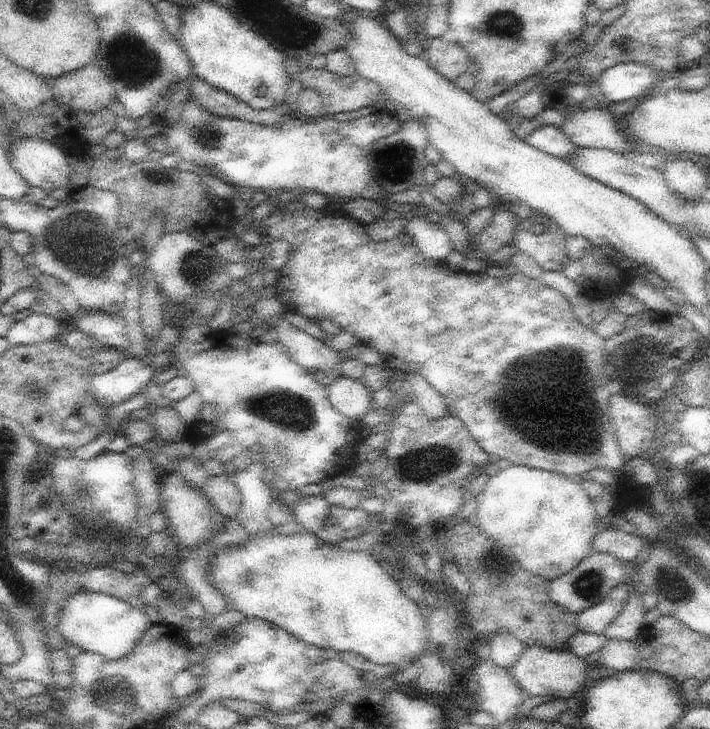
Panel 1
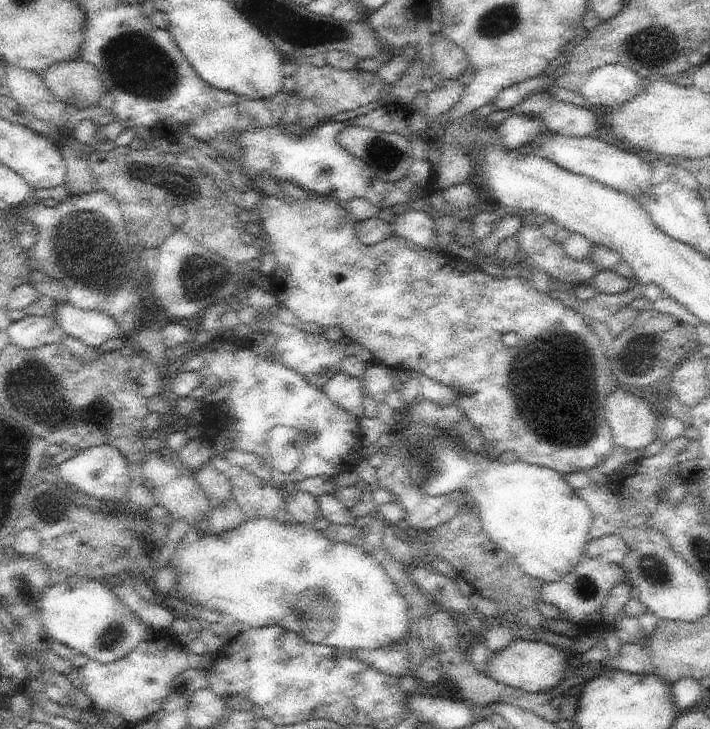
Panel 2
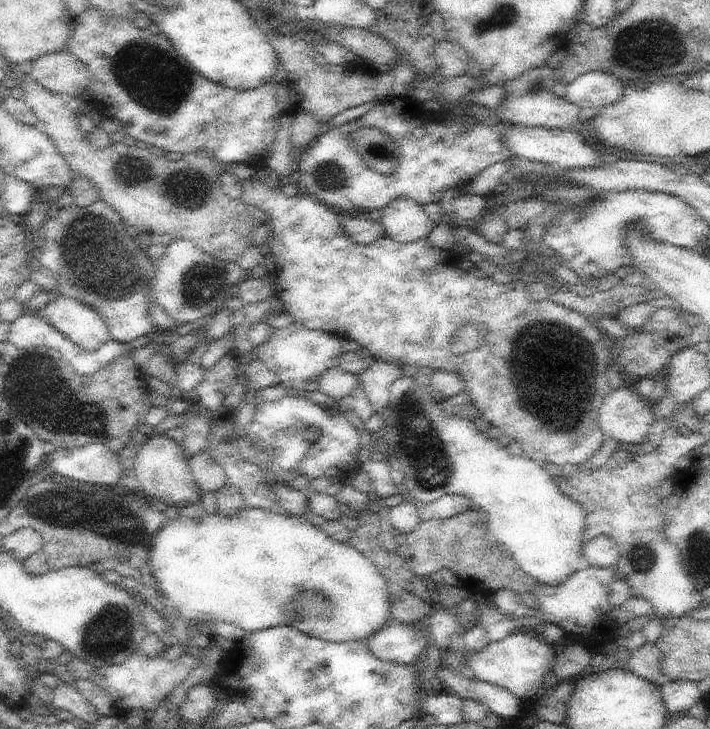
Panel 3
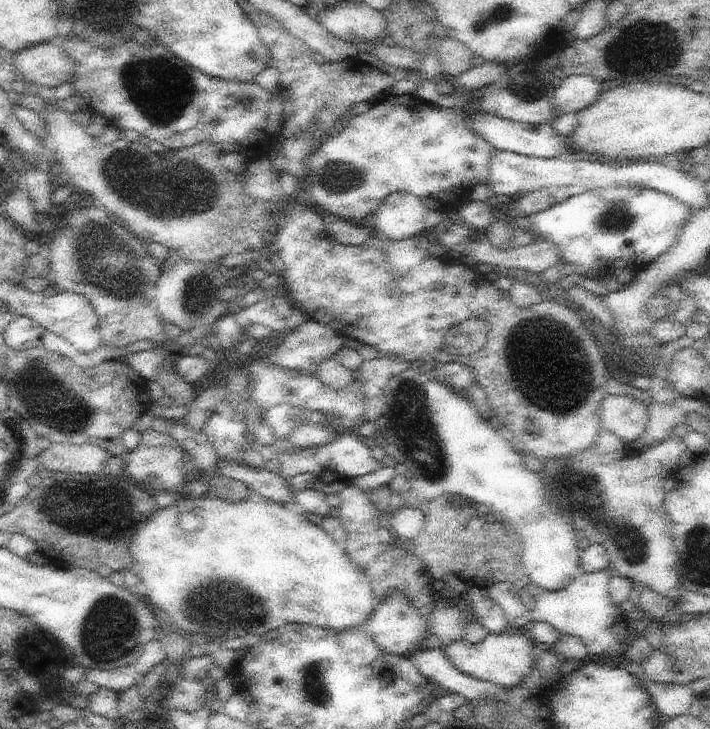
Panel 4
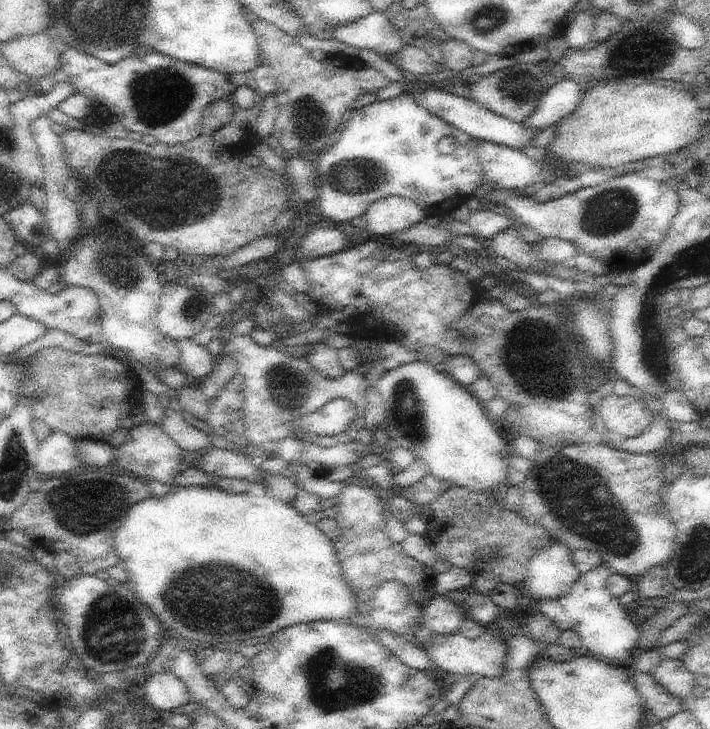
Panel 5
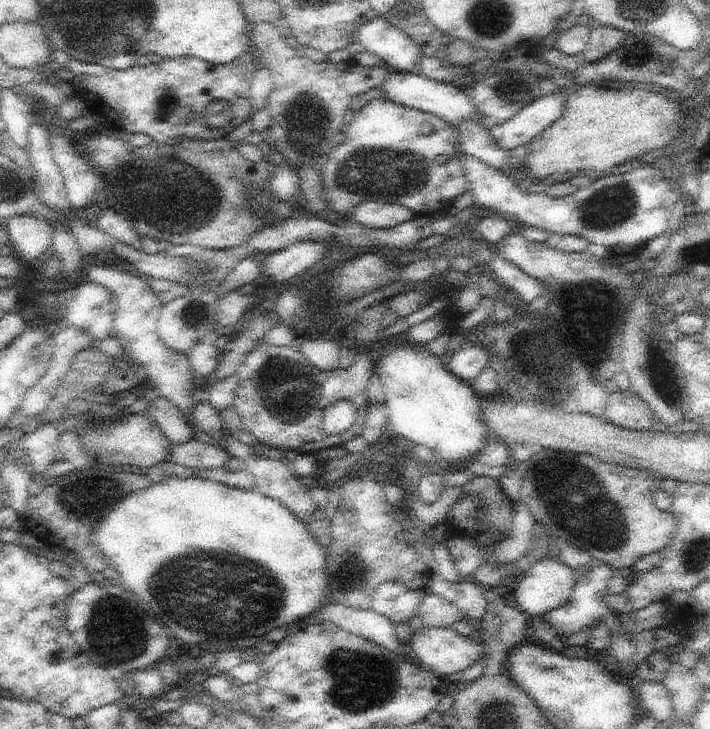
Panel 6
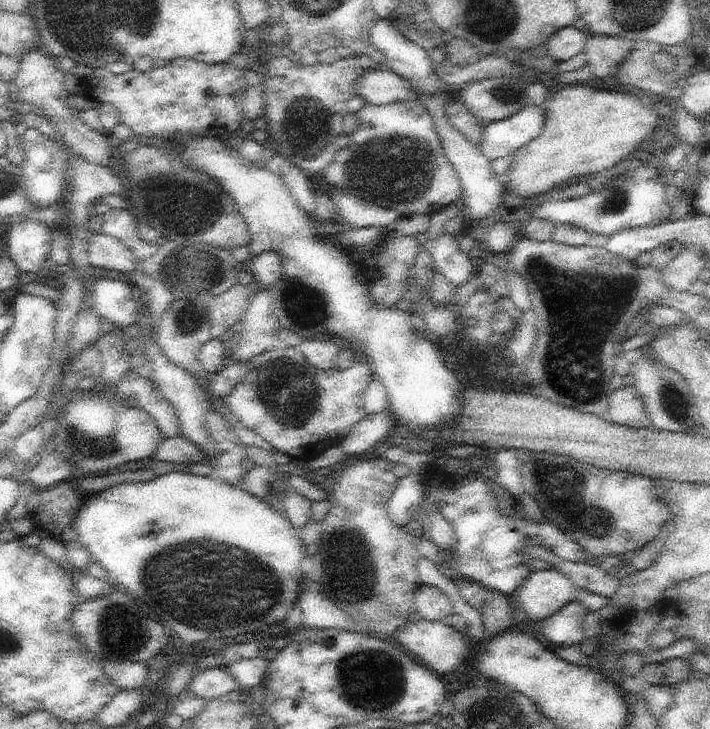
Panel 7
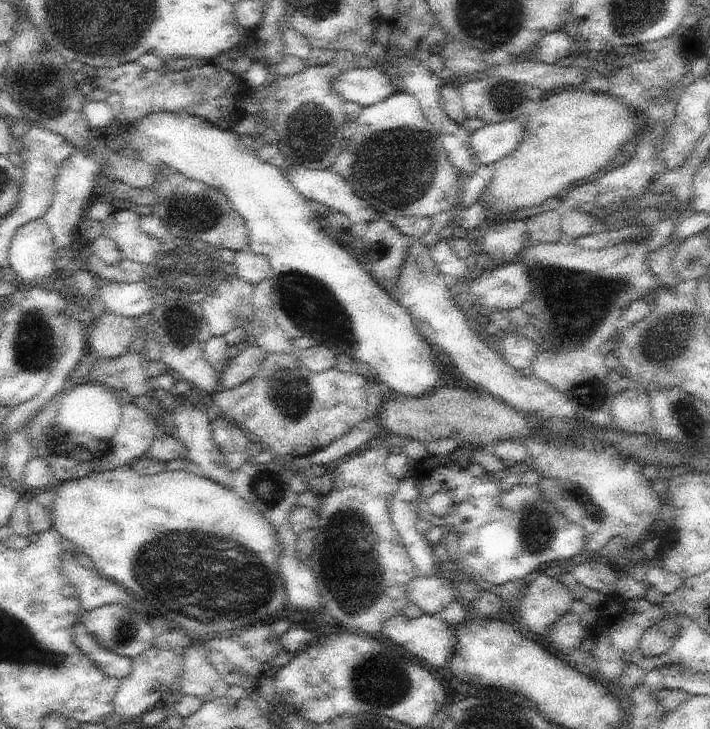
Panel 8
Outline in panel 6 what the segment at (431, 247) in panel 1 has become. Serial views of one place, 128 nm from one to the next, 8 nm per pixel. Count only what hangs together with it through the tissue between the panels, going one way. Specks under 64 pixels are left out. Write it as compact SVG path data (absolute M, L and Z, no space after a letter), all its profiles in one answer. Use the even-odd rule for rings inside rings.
M361 203L346 220L372 229L390 229L414 219L412 210L395 203Z

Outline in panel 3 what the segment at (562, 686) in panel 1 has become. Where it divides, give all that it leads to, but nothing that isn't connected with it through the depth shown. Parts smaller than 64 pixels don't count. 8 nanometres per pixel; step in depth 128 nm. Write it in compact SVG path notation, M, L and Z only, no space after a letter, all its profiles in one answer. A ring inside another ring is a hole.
M522 629L501 642L491 642L481 652L469 655L467 664L470 674L477 680L500 686L524 702L533 700L541 690L544 678L554 669L556 660L557 654L552 645L531 630Z

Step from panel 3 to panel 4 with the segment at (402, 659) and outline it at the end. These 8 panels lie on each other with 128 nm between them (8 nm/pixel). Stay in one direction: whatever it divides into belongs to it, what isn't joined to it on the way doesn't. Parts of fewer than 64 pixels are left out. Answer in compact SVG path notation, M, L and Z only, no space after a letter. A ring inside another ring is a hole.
M390 590L386 600L378 604L372 616L368 620L362 620L362 626L370 632L373 640L382 650L403 657L408 657L408 652L419 648L418 644L422 644L430 635L428 619L420 614L416 604L410 602L406 592L402 590Z

